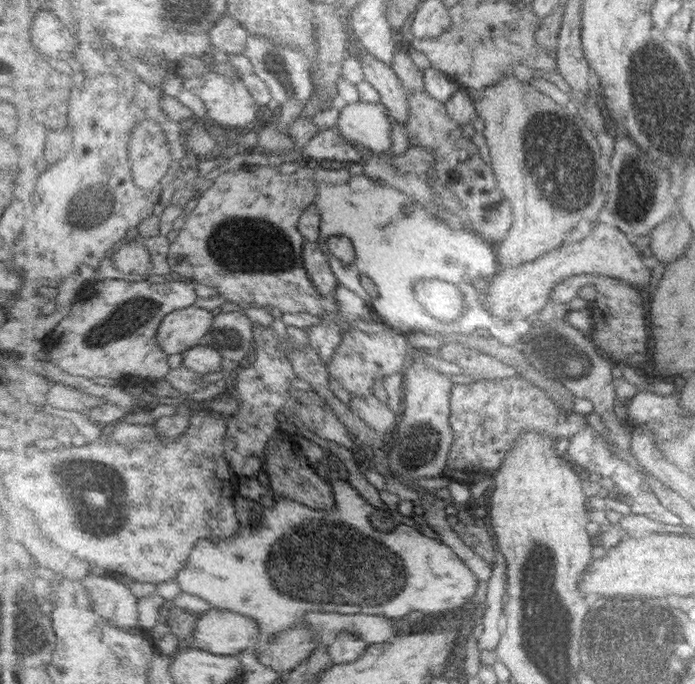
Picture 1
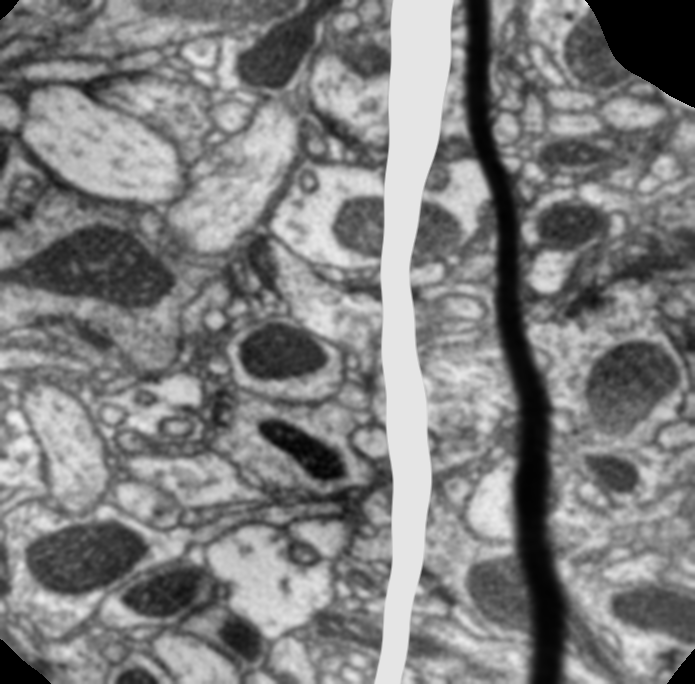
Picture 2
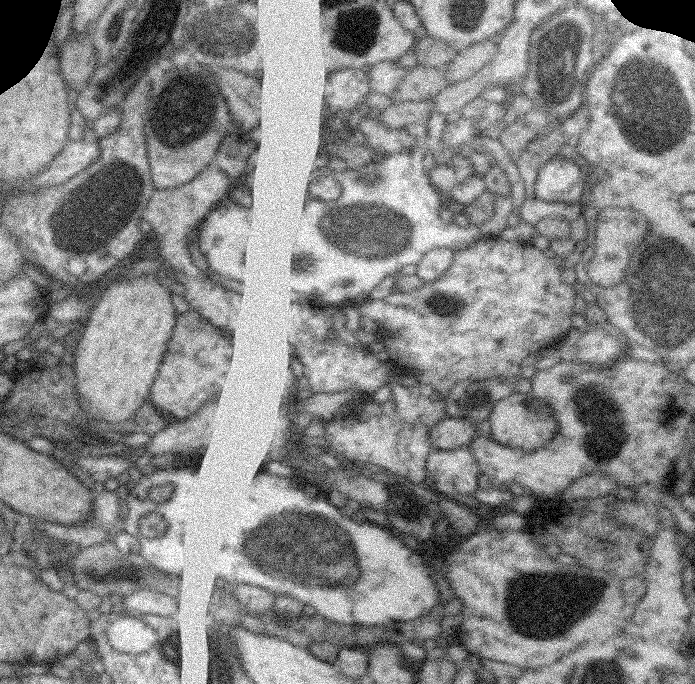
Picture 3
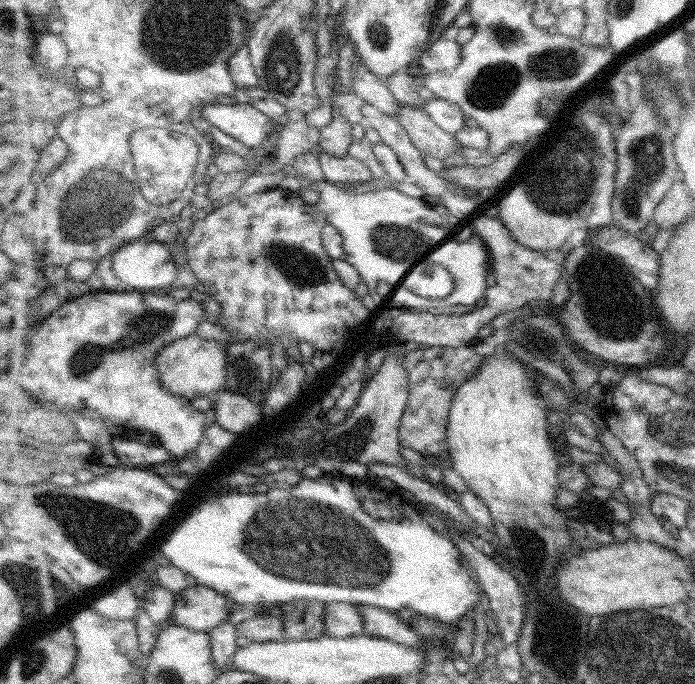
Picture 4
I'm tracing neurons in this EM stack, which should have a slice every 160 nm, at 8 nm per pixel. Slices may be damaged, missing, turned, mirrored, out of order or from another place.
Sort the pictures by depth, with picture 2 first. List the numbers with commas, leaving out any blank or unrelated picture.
2, 3, 4, 1

